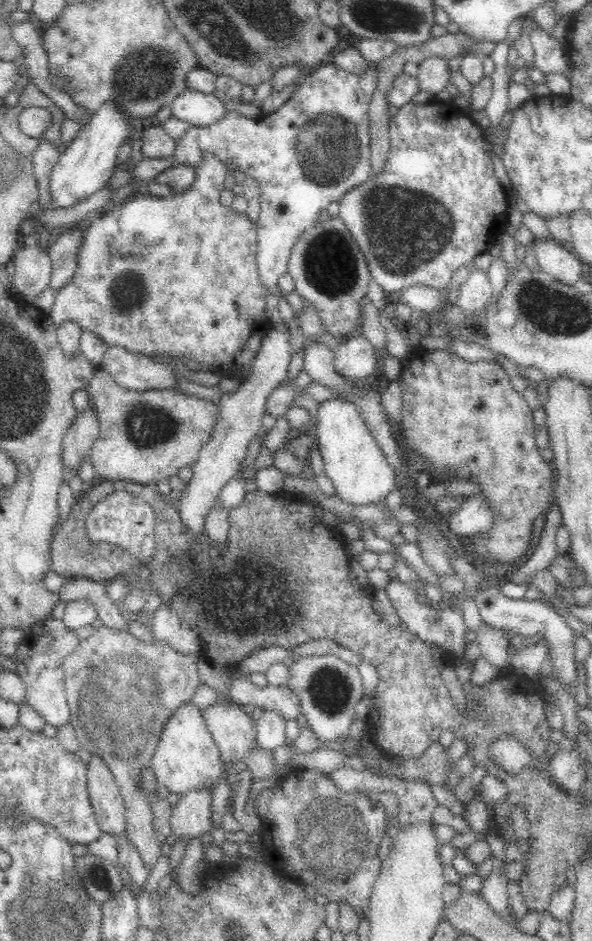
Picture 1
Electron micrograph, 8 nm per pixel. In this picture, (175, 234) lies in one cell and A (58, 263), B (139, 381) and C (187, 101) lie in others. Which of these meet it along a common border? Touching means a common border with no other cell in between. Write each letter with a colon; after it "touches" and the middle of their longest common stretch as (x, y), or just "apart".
A: touches (76, 262)
B: touches (125, 349)
C: apart

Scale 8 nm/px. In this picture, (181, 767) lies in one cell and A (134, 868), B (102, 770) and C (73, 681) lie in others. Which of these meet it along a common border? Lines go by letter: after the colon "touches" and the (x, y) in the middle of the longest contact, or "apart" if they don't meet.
A: apart
B: apart
C: touches (161, 730)

